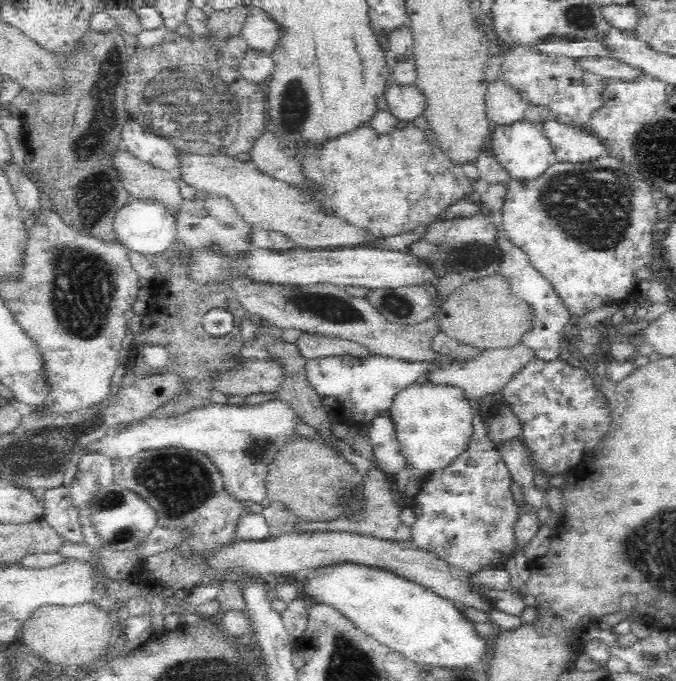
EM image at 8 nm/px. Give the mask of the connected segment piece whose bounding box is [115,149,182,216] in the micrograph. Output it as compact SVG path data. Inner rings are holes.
M126 149L116 154L115 167L119 170L124 187L137 200L148 199L164 202L176 216L176 205L182 202L177 181L170 173L154 168L147 162L137 160Z

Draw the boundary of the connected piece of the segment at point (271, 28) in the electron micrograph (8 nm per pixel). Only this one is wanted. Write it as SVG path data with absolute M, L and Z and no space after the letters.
M248 5L248 16L244 20L240 35L246 40L250 49L271 54L271 50L279 37L279 28L272 22L263 10Z

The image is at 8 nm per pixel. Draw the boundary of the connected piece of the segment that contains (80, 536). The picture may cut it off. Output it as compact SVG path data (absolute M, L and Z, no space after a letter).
M59 487L38 493L44 518L49 525L65 540L72 544L80 544L86 540L78 509L70 495L69 487Z

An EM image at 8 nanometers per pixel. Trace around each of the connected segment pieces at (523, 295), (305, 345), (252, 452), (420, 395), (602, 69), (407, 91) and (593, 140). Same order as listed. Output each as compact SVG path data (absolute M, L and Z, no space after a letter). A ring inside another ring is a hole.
M502 232L498 234L496 241L499 242L502 250L502 263L498 274L502 275L512 288L512 292L516 294L520 300L523 300L533 314L531 320L531 329L524 336L524 345L531 348L536 353L536 358L543 361L558 360L560 351L564 350L562 337L568 327L574 322L571 312L566 308L564 301L552 287L550 281L536 269L528 259L528 256L513 245L506 235Z
M305 334L296 342L296 345L302 356L307 359L346 354L352 358L368 358L373 355L370 349L362 344L320 334Z
M282 400L266 401L259 405L232 405L210 403L182 414L165 417L146 417L131 423L124 424L120 430L111 429L106 435L86 447L86 454L99 454L109 460L120 460L125 463L132 456L147 450L158 450L170 447L180 447L188 450L197 450L208 455L215 463L223 479L224 490L240 502L254 502L259 504L264 498L266 465L272 460L274 453L294 434L298 417L293 410Z
M429 380L403 388L389 406L388 415L400 441L402 456L412 468L430 471L447 467L467 447L473 435L475 413L466 393L457 386L435 385Z
M604 56L604 58L580 58L578 62L586 70L604 77L622 79L626 82L636 82L638 78L644 76L642 69L608 56Z
M392 84L385 90L388 111L397 120L414 120L426 112L426 95L416 84Z
M555 119L546 120L540 126L551 144L552 161L574 164L606 154L603 142L589 130L577 130L573 126L560 124Z

